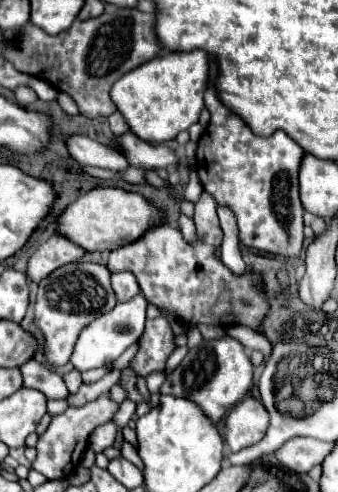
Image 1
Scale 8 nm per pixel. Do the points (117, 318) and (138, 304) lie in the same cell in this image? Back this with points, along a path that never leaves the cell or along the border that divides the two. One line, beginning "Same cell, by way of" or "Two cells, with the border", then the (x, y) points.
Same cell, by way of (126, 310)

